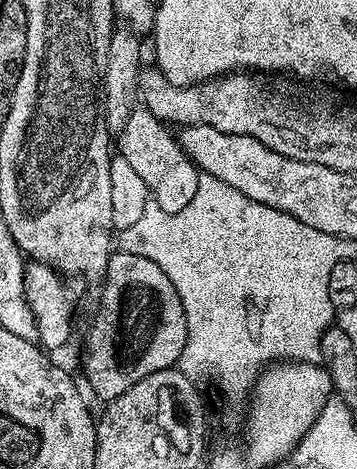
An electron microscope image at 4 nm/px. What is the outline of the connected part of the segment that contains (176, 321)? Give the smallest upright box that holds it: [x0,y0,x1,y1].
[84,253,188,403]

